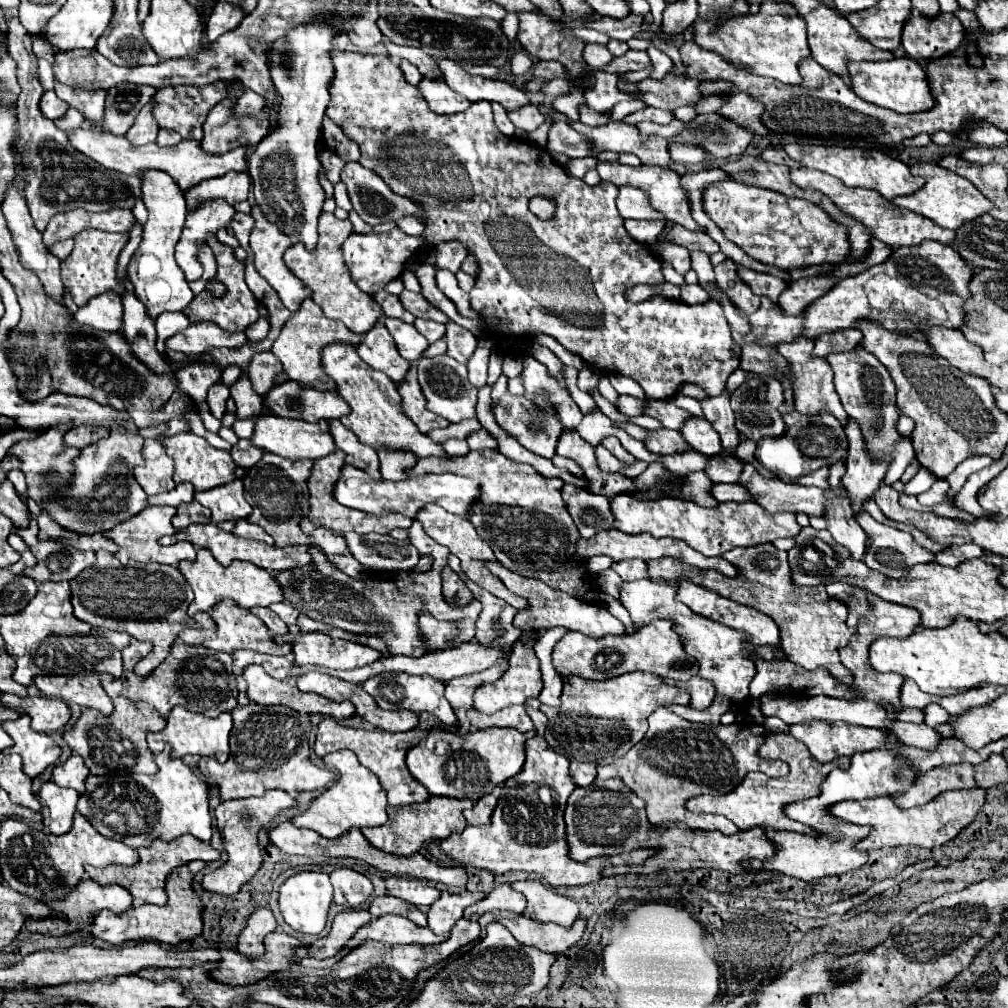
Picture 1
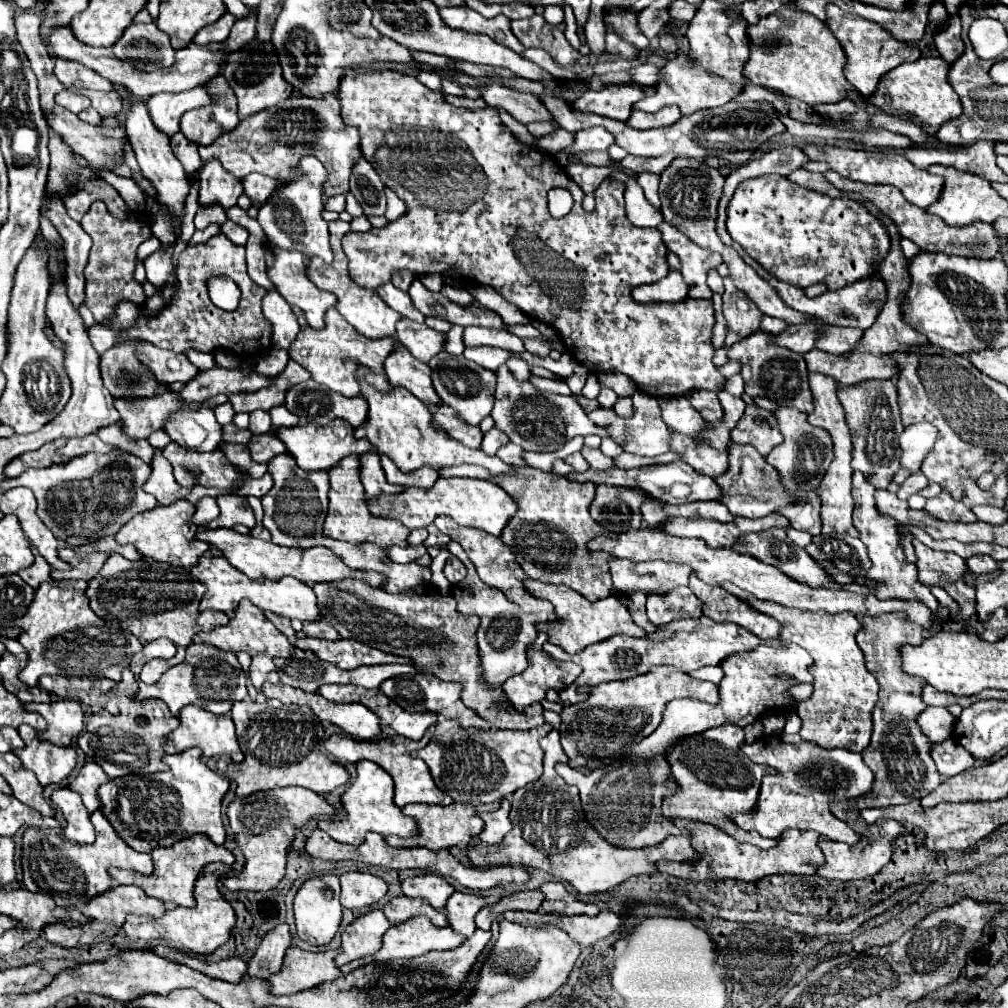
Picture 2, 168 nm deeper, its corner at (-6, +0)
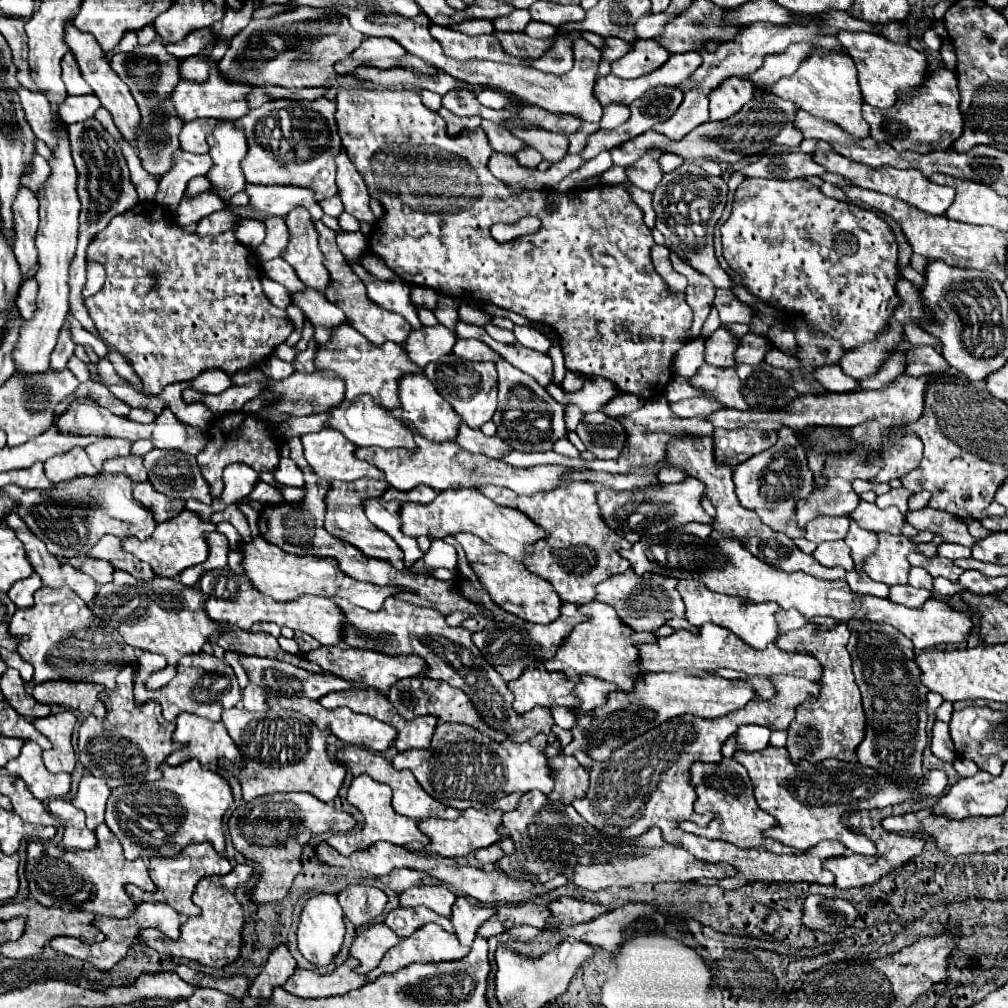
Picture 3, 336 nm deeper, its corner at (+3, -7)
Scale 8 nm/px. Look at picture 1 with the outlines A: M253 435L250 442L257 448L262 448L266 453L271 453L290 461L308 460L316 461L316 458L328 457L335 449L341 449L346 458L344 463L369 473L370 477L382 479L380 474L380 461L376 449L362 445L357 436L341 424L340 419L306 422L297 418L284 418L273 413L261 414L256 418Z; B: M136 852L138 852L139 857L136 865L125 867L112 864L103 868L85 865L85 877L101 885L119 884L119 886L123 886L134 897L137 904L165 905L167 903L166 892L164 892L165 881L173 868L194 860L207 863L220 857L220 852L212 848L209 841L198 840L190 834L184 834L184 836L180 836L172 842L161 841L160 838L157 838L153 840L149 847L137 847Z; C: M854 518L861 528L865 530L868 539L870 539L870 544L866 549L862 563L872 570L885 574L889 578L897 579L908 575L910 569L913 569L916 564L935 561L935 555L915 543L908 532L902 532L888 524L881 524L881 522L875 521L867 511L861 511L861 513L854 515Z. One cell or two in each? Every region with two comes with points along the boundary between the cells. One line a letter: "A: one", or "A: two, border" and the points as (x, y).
A: two, border (327, 420), (328, 432), (332, 436), (336, 448)
B: one
C: one

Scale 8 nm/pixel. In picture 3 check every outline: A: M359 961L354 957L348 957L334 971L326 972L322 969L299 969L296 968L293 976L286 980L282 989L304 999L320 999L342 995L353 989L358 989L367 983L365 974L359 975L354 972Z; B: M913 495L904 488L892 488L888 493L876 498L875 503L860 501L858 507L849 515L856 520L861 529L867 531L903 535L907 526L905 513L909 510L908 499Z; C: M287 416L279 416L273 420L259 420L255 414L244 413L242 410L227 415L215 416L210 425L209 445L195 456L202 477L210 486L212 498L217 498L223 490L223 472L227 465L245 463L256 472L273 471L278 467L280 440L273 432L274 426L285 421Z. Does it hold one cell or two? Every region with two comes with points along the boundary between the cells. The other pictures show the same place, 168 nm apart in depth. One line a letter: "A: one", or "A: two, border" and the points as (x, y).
A: one
B: two, border (874, 503), (880, 507), (894, 505), (904, 514)
C: one

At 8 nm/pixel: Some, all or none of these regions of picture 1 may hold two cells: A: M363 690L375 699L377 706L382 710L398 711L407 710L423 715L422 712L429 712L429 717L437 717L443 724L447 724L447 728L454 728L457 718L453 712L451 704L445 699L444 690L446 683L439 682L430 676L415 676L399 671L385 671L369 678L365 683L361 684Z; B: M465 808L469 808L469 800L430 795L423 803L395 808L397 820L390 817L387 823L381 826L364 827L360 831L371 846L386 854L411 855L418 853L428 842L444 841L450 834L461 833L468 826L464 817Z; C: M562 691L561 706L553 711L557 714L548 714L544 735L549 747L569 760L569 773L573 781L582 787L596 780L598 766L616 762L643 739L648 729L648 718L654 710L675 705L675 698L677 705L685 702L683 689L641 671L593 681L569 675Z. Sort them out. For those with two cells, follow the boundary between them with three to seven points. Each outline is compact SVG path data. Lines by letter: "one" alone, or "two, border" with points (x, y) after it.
A: one
B: one
C: one

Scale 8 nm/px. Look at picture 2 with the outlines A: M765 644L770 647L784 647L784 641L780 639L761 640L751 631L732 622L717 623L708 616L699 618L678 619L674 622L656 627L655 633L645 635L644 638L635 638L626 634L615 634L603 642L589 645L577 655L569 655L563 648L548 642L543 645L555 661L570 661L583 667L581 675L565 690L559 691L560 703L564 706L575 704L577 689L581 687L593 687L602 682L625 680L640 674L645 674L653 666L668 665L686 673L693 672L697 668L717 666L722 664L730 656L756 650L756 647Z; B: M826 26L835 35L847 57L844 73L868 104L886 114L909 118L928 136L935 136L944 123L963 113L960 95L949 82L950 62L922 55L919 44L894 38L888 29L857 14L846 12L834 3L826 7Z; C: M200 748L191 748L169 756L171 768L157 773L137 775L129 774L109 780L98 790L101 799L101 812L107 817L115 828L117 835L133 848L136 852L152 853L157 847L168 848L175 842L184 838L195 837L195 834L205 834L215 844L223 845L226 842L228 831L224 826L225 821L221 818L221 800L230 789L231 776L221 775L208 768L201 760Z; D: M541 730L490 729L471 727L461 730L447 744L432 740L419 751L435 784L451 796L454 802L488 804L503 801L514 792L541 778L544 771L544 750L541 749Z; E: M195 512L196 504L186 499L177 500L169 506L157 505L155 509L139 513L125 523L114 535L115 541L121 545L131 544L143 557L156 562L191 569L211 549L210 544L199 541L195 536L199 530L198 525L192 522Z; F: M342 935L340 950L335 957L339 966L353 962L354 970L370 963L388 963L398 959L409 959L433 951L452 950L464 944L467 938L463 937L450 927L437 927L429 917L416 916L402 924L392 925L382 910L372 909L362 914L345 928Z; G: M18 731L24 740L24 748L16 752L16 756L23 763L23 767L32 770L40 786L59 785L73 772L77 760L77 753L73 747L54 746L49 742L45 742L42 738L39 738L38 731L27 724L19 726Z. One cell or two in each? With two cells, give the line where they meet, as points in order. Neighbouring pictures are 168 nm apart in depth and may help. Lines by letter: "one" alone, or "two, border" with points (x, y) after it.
A: one
B: two, border (921, 57), (915, 61), (904, 61), (896, 65), (879, 80), (875, 91), (865, 98)
C: one
D: one
E: one
F: two, border (392, 925), (382, 936), (382, 944), (374, 953), (360, 957), (353, 962)
G: one

